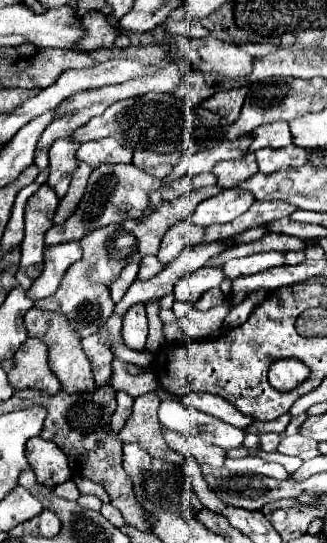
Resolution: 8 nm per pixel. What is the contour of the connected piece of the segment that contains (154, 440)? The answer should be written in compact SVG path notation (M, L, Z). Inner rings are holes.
M156 391L136 397L132 415L128 417L124 429L120 431L118 437L122 443L142 445L150 453L150 457L168 461L168 451L172 451L172 449L166 445L166 441L160 433L160 421L156 415L158 405L160 405L160 399L158 399Z

